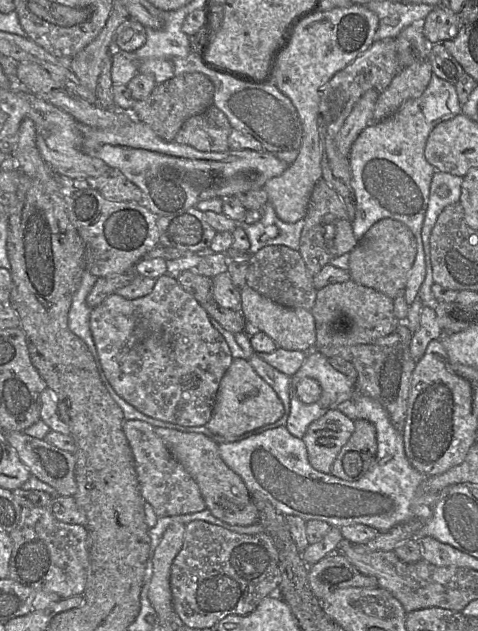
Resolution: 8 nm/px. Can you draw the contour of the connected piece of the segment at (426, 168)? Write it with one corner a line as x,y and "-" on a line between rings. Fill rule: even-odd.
432,74
422,95
407,101
392,116
367,126
352,144
349,154
356,205
352,229
356,239
360,241
376,222
384,218
403,223
415,236
417,253
404,294
408,306
417,298
426,277
421,231
436,169
425,158
425,145
434,127
461,114
461,108
455,86

